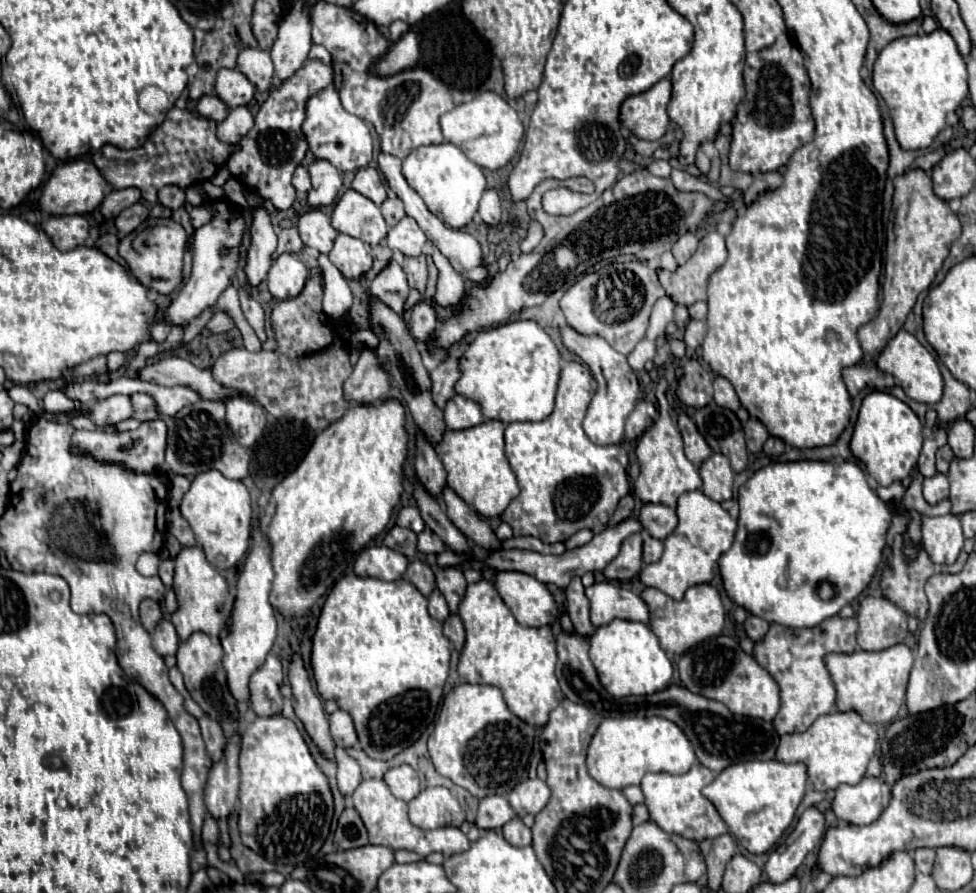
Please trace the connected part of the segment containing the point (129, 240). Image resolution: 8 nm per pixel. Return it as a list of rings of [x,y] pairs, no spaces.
[[[157,218],[149,222],[145,228],[127,234],[119,244],[119,254],[127,260],[131,274],[147,288],[157,290],[159,294],[171,294],[181,284],[181,268],[183,268],[183,248],[187,234],[181,224],[171,218]]]

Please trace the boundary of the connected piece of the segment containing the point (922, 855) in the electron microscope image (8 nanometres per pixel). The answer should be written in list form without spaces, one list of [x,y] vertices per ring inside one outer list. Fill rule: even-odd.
[[[917,848],[913,852],[913,860],[915,860],[915,868],[923,874],[931,874],[933,862],[935,862],[935,850],[933,848]]]

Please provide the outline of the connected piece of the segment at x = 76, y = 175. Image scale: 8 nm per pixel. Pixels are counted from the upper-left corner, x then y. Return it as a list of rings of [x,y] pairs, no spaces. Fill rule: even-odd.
[[[73,160],[67,162],[63,166],[59,166],[51,178],[47,180],[43,194],[39,198],[39,206],[43,212],[47,212],[49,216],[67,216],[67,214],[89,214],[93,212],[103,196],[105,196],[105,178],[101,176],[101,172],[93,166],[93,162],[89,160]]]

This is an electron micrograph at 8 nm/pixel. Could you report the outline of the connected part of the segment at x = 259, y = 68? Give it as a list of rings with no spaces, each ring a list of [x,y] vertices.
[[[243,48],[237,60],[237,68],[249,78],[249,82],[259,92],[267,92],[273,86],[275,72],[269,52],[261,48]]]

